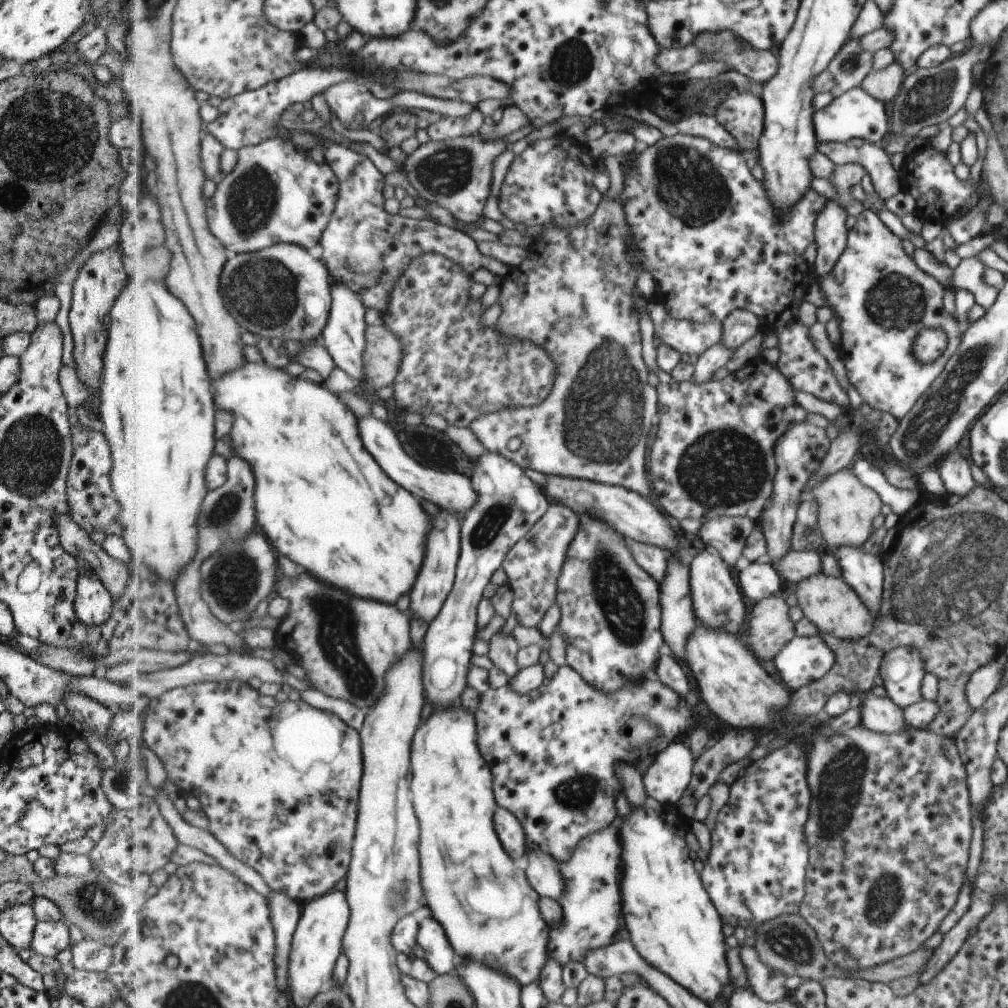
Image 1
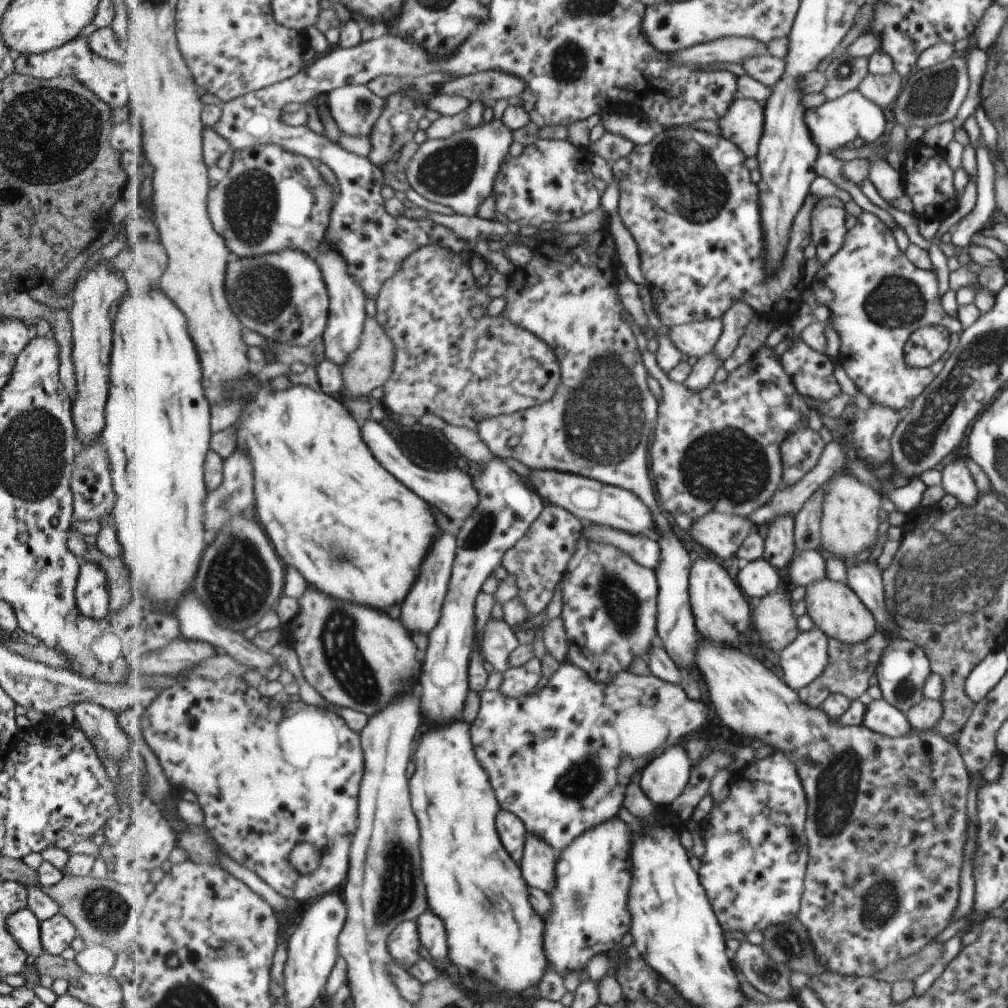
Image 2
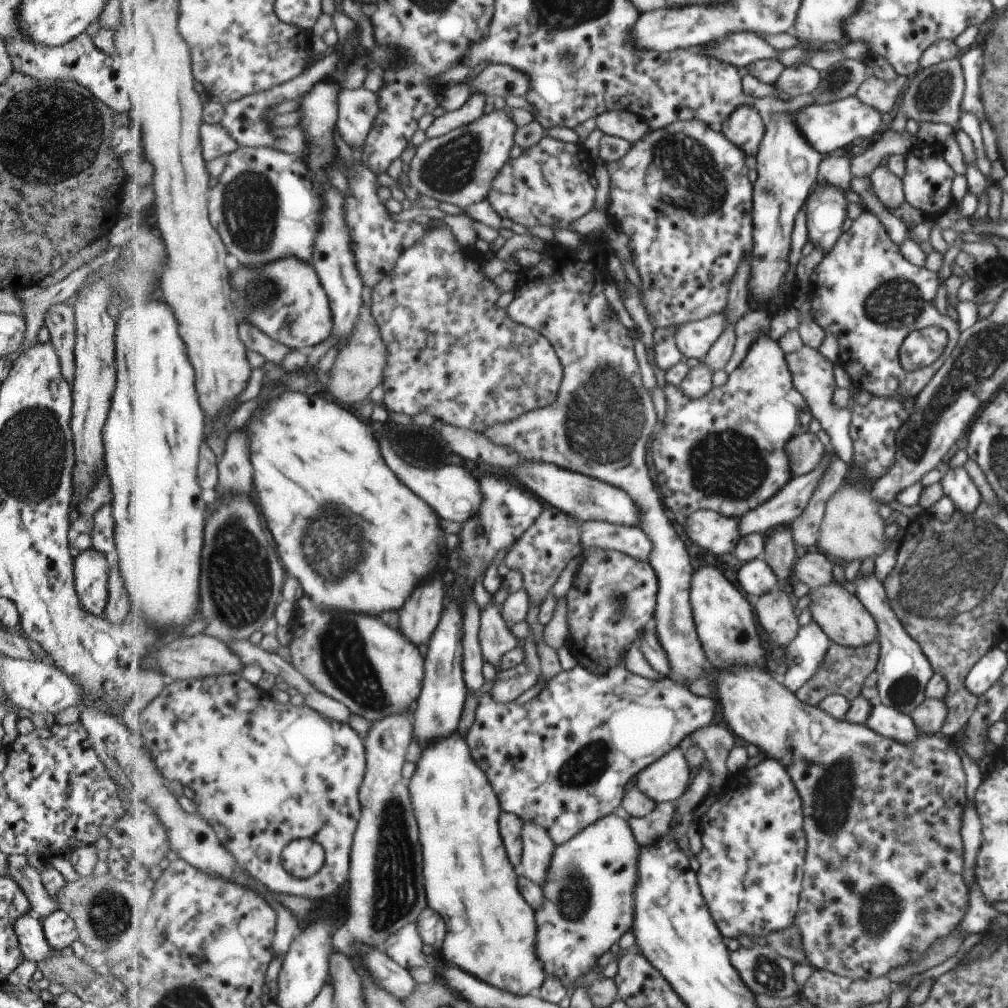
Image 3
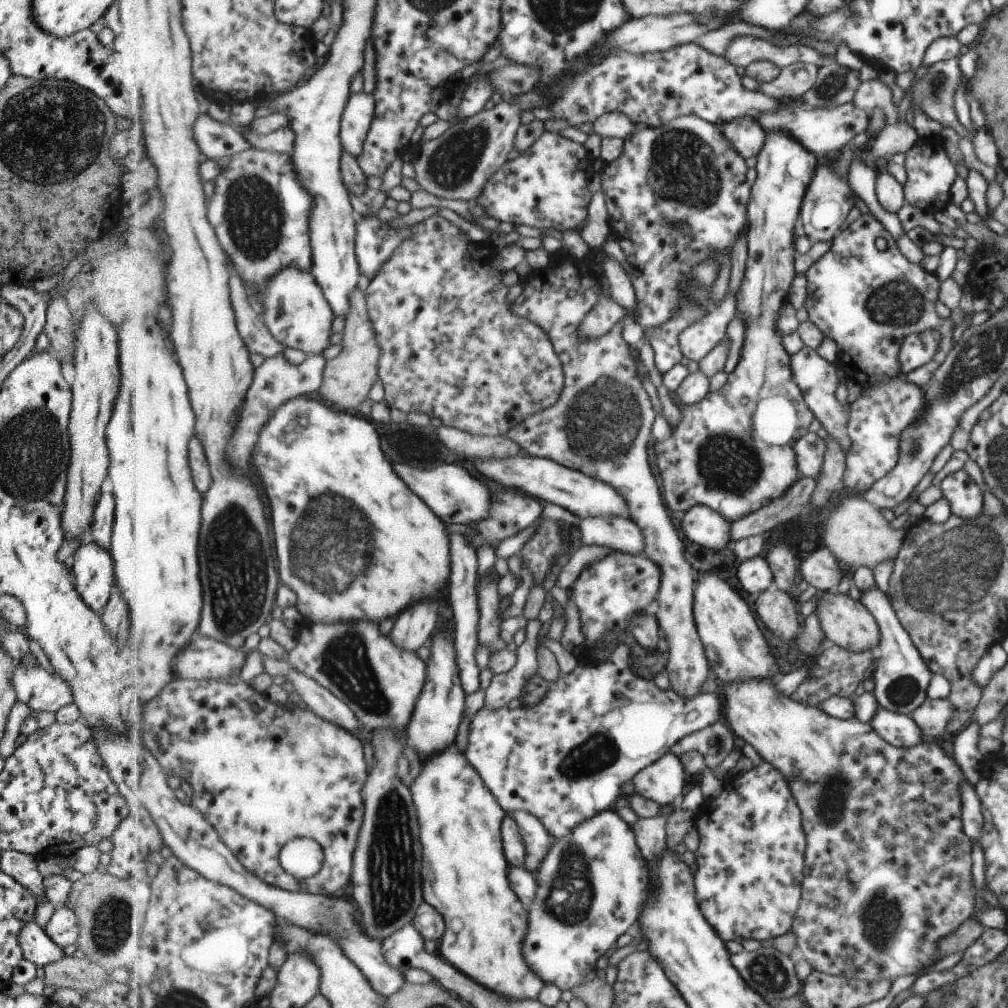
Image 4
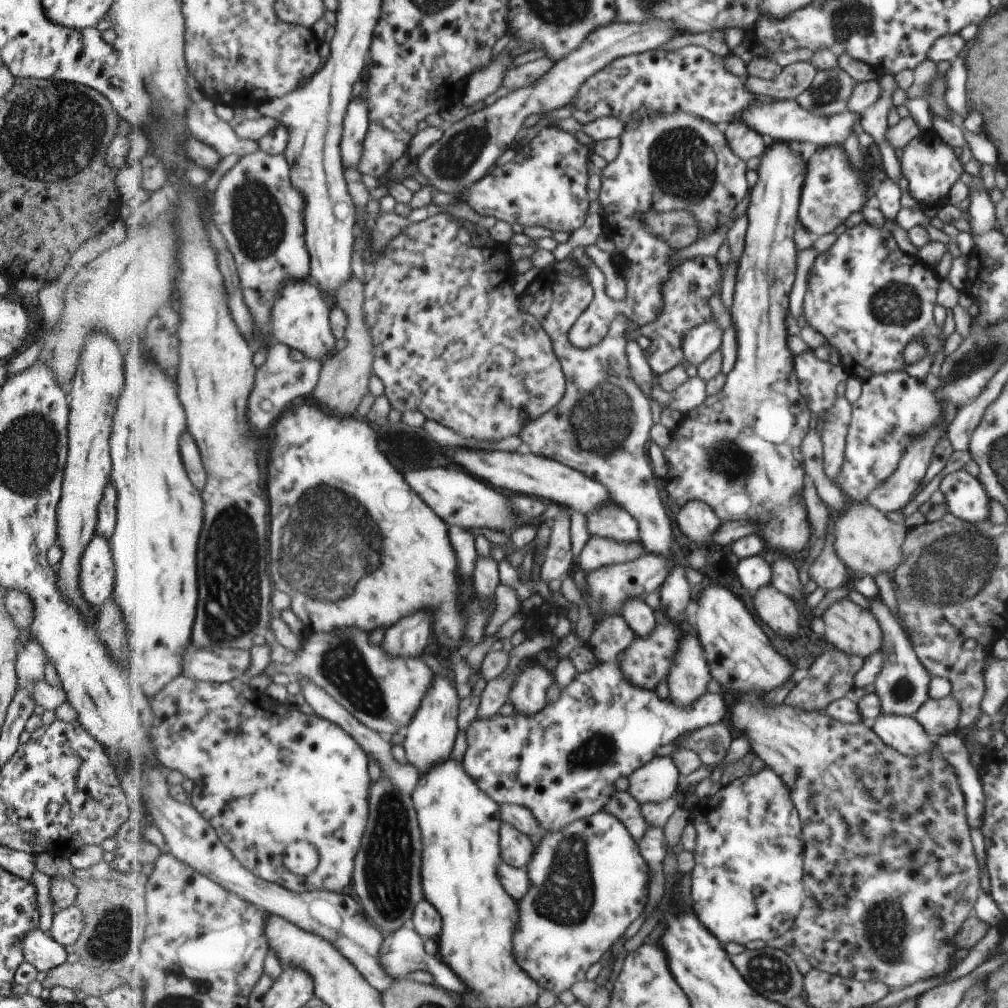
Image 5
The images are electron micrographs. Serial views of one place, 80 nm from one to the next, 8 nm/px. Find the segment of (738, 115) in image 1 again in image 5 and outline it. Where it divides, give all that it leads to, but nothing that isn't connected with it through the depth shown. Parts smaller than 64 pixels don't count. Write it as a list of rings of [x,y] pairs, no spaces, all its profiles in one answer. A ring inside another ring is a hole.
[[[740,120],[731,121],[723,126],[733,152],[749,162],[751,158],[761,158],[769,147],[769,141],[756,130],[749,128]]]

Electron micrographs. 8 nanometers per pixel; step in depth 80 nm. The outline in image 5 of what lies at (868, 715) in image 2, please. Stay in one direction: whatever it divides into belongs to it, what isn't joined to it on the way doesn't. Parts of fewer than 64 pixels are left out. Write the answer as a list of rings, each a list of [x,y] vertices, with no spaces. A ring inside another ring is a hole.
[[[881,714],[870,726],[882,741],[905,756],[935,752],[935,740],[913,717]]]

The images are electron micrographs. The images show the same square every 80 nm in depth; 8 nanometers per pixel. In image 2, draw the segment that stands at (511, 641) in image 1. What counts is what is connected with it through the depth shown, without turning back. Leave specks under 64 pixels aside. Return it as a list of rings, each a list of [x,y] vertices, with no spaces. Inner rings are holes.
[[[495,616],[489,619],[484,628],[484,640],[482,642],[482,653],[484,658],[493,666],[494,670],[504,673],[511,668],[509,664],[509,657],[511,653],[519,648],[519,638],[517,633],[511,630],[511,625],[503,620],[497,620]]]

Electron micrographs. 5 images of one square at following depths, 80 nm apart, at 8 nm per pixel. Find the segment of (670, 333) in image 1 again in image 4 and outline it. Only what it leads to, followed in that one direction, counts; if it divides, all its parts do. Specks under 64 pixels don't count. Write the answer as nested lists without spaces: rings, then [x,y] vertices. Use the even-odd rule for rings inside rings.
[[[730,288],[710,313],[693,323],[680,334],[680,345],[685,357],[697,363],[703,360],[728,336],[729,323],[738,315],[737,298]]]

